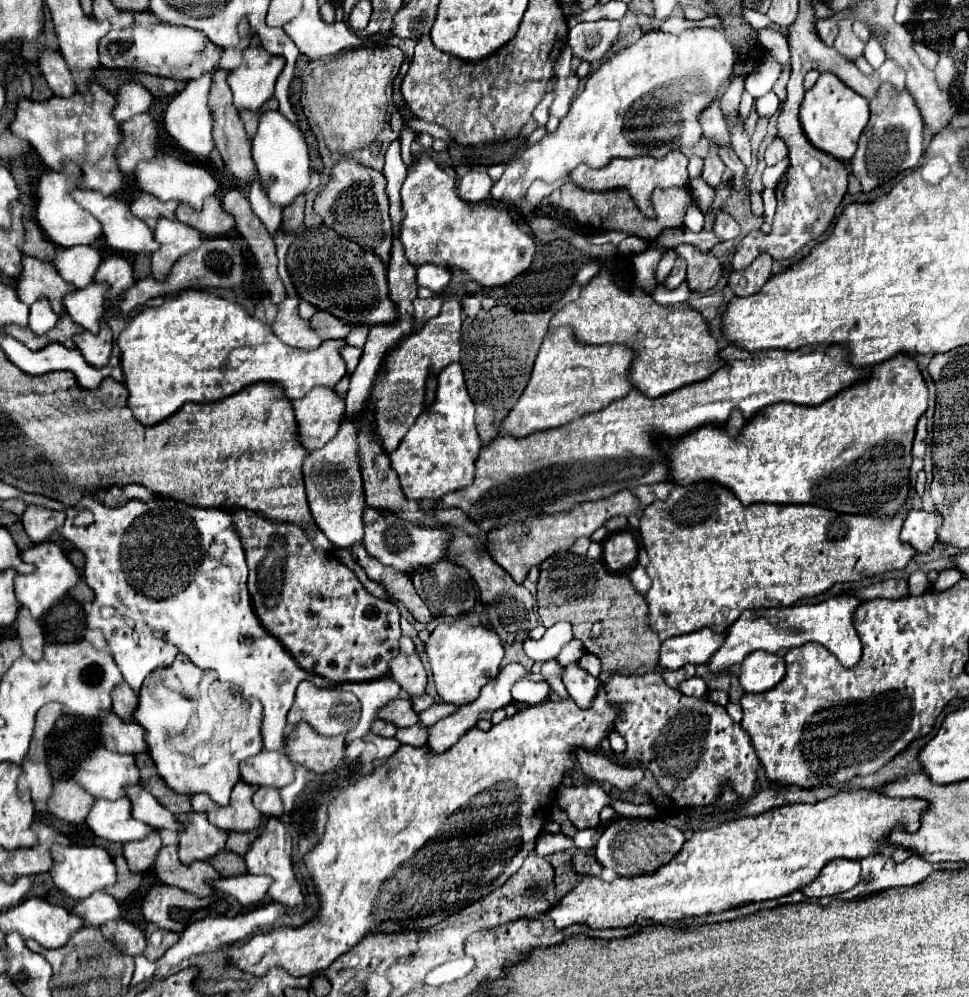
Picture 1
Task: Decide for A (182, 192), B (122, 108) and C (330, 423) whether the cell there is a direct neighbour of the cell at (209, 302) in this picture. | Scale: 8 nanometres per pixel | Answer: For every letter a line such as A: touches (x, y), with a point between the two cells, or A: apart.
A: apart
B: apart
C: touches (311, 389)

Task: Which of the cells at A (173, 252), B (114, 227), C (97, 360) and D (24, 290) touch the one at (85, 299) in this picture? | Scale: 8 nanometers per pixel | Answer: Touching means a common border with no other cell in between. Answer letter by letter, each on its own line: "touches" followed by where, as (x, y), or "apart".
A: apart
B: apart
C: touches (98, 328)
D: touches (62, 302)

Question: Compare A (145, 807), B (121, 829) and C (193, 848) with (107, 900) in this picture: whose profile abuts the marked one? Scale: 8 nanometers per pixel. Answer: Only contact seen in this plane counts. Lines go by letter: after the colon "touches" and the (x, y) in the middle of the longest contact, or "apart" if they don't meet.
A: apart
B: apart
C: apart

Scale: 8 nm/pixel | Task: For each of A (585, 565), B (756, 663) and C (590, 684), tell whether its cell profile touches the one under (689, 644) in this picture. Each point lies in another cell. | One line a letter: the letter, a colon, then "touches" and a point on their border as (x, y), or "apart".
A: touches (659, 654)
B: apart
C: apart

